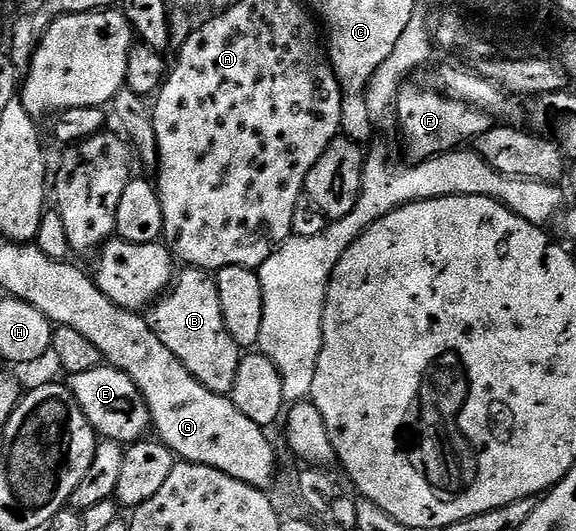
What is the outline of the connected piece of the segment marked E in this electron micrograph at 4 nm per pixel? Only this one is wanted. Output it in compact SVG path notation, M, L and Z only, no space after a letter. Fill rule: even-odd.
M102 365L87 369L87 373L72 376L67 386L73 392L79 409L83 409L87 421L101 439L114 439L116 443L132 445L146 438L151 427L149 412L145 409L145 401L138 393L137 386L130 381L127 373Z

